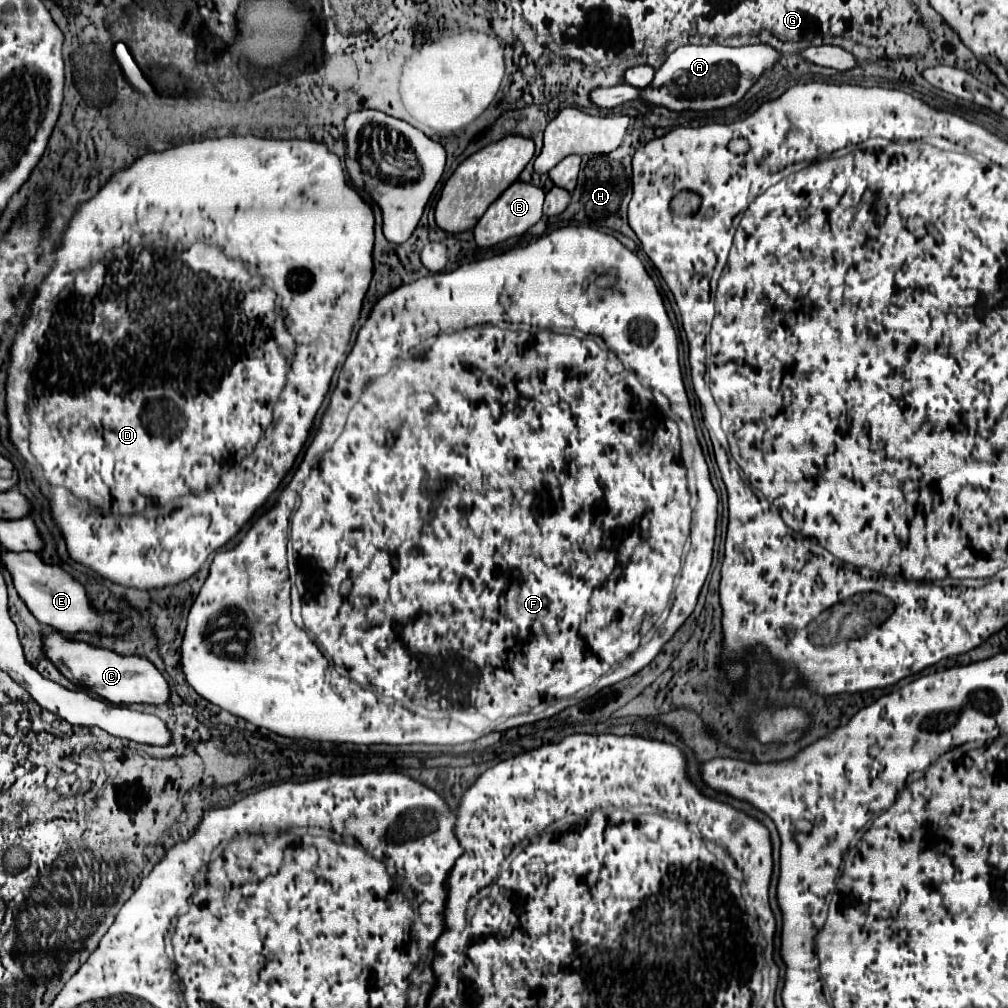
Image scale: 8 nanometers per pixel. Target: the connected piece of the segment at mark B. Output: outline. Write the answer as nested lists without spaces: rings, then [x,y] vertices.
[[[515,181],[511,187],[507,187],[499,199],[495,199],[489,209],[485,211],[485,215],[479,219],[479,223],[475,225],[473,233],[475,233],[475,243],[479,247],[491,247],[495,243],[507,241],[511,237],[519,237],[523,235],[527,229],[531,229],[543,215],[543,199],[545,199],[545,191],[533,183],[525,183],[525,181]]]

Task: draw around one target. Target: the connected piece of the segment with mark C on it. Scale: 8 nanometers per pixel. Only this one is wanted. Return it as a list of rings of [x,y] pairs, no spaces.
[[[57,629],[43,631],[43,653],[45,657],[77,687],[87,689],[103,697],[109,703],[129,705],[129,703],[165,703],[169,697],[167,679],[143,657],[123,657],[109,649],[95,647],[83,641],[73,641]]]

